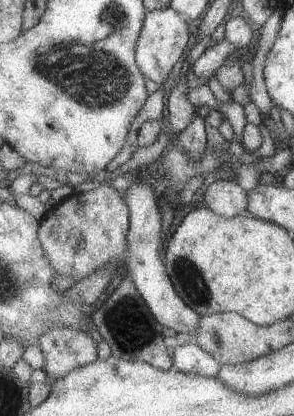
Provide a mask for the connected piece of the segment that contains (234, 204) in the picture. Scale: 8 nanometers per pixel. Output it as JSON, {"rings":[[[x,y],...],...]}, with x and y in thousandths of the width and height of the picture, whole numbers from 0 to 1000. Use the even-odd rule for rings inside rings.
{"rings":[[[731,428],[687,452],[687,481],[704,500],[752,522],[799,522],[840,512],[847,462],[806,435]]]}

